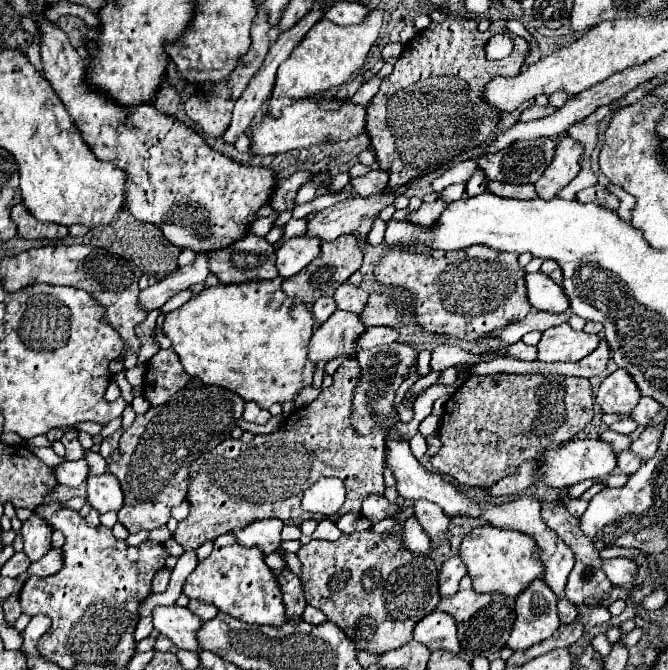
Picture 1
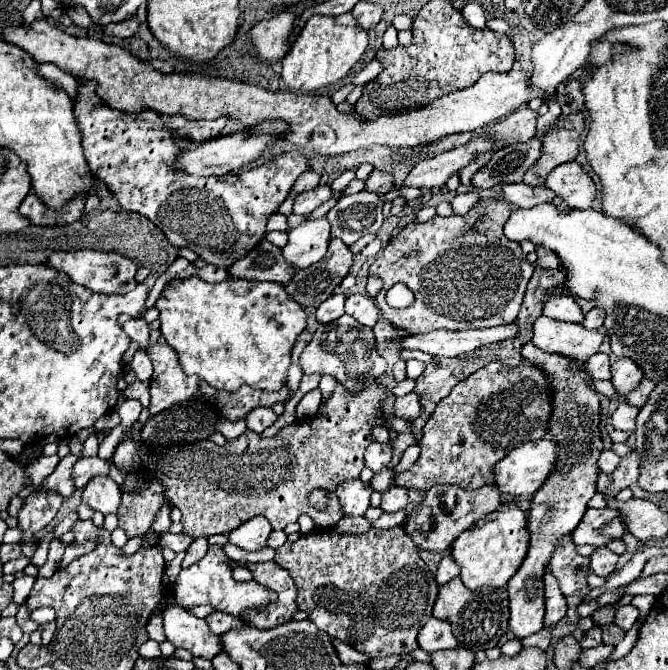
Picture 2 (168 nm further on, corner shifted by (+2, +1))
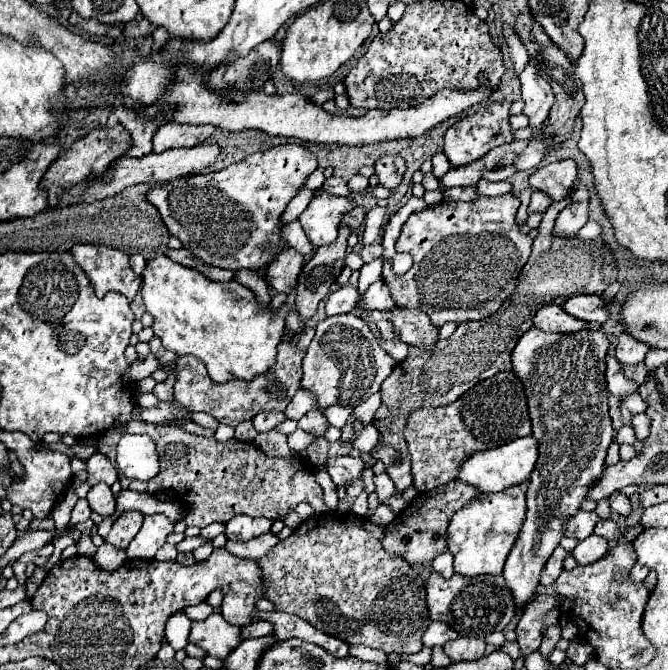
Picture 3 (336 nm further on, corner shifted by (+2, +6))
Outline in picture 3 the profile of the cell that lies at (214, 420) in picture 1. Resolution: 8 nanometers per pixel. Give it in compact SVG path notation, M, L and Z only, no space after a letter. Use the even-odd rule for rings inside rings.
M124 511L112 525L110 533L108 533L108 543L118 547L118 549L126 549L128 543L134 539L134 535L140 529L142 523L142 513L140 511Z

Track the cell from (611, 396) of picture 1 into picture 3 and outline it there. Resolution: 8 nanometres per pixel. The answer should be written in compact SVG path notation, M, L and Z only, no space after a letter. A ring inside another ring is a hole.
M624 331L616 345L616 359L620 361L620 365L636 365L644 361L648 349L650 347L646 347L642 341L634 339L628 331Z

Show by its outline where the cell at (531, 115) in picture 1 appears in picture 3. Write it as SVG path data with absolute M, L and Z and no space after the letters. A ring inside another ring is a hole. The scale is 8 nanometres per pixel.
M496 101L496 103L484 105L478 111L472 111L466 117L458 119L446 131L446 137L444 137L444 155L448 157L450 165L466 165L470 161L476 161L478 157L486 155L494 147L510 143L512 141L512 127L508 125L508 117L510 117L510 103Z

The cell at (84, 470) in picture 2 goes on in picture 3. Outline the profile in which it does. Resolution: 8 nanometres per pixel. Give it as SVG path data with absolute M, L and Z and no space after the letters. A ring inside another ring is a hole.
M102 453L92 455L92 457L86 461L86 465L88 465L88 483L90 483L90 485L96 485L96 483L100 483L100 481L104 481L106 485L112 485L112 483L118 479L116 469L114 469L112 463L108 461L108 457L102 455Z

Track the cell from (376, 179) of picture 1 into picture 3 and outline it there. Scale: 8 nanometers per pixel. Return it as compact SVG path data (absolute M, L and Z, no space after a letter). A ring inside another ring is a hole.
M384 155L374 163L374 169L376 169L376 175L380 177L380 183L388 189L394 189L400 185L406 165L404 165L404 159L398 155Z

